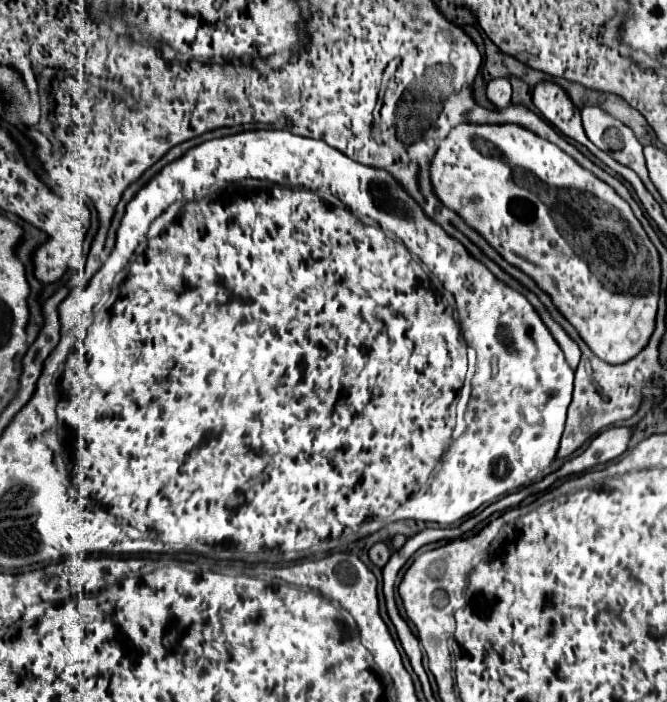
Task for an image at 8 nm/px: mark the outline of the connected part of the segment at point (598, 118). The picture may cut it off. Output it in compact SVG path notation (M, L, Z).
M589 105L581 109L581 115L583 115L583 127L587 137L595 145L599 145L599 141L603 141L603 129L607 129L607 113L601 107Z

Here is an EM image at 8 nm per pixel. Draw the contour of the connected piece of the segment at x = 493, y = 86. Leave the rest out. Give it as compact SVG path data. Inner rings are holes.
M493 79L487 85L487 97L497 107L507 107L512 99L512 87L509 79Z

